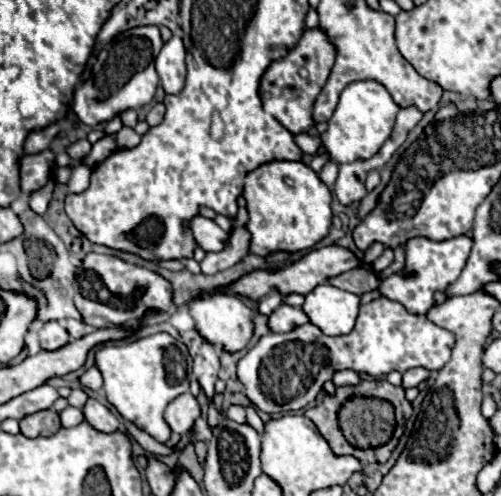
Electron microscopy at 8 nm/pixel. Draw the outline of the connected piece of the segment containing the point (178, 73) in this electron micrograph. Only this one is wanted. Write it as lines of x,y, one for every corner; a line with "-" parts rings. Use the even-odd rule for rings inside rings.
172,36
156,58
156,72
160,76
166,94
178,94
184,88
184,80
186,80
184,58
186,58
186,50
182,38

